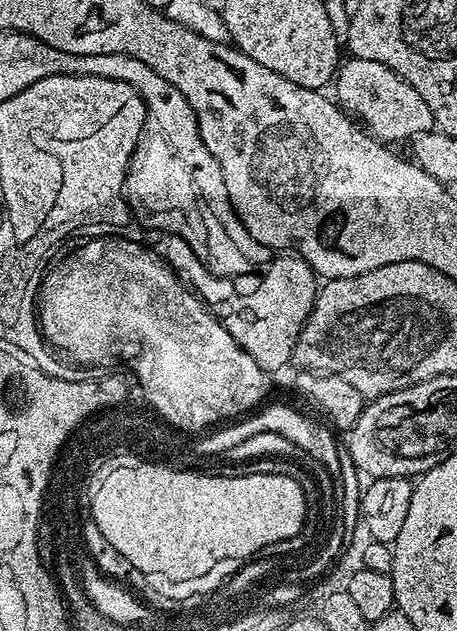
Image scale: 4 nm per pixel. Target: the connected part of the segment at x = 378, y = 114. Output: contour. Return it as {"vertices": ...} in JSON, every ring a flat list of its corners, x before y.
{"vertices":[[346,58,338,66,335,76,335,99,338,104,354,120,360,121,365,130,378,141,389,145,397,145,400,139,411,141,424,131,434,130,435,124,431,109,427,109,427,101,396,75,387,65,379,65,379,61,363,61,362,59]]}

